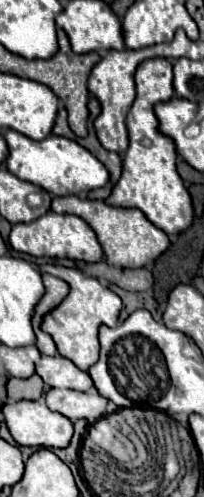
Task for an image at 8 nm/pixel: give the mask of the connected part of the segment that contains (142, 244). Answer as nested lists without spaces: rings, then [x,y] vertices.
[[[66,195],[66,197],[52,199],[52,211],[82,217],[94,229],[98,243],[102,245],[106,263],[116,269],[144,267],[146,263],[152,263],[160,253],[168,249],[166,233],[154,227],[138,209],[120,209],[120,207],[110,207],[104,201],[92,201],[92,199],[80,199],[76,195]]]

